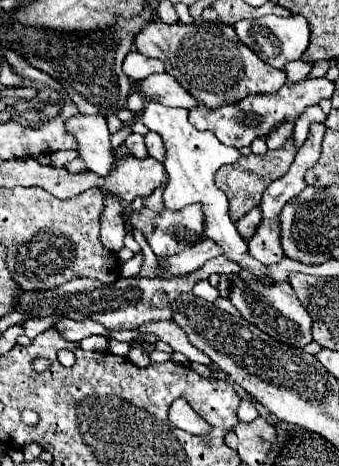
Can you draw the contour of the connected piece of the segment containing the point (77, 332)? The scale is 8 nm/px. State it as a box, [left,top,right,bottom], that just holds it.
[53,318,107,342]

